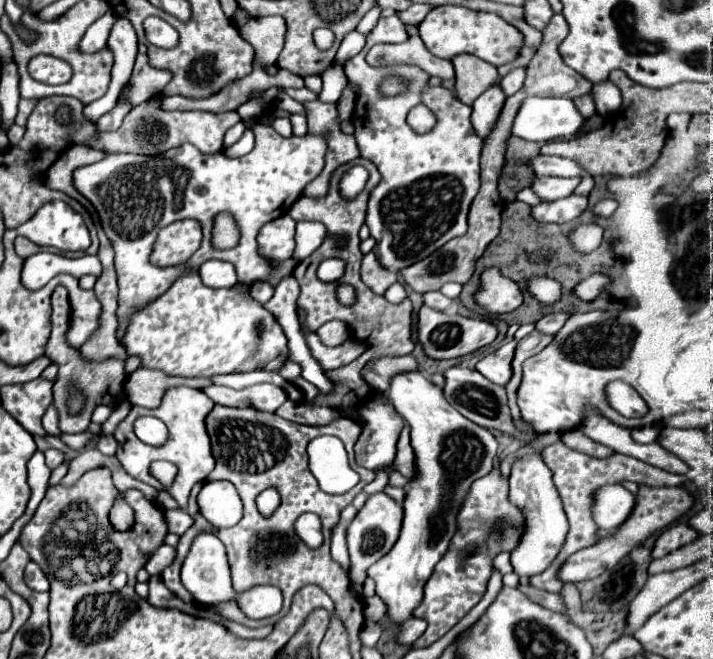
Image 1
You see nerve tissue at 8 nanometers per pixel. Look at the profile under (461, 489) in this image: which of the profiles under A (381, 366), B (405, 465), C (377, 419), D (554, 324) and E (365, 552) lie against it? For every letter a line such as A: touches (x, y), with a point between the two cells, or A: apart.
A: touches (397, 374)
B: touches (412, 450)
C: touches (394, 408)
D: apart
E: touches (393, 544)

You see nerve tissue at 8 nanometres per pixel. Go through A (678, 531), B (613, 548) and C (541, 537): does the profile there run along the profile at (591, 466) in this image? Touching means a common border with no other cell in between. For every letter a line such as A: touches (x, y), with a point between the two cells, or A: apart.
A: apart
B: touches (569, 556)
C: touches (562, 508)

